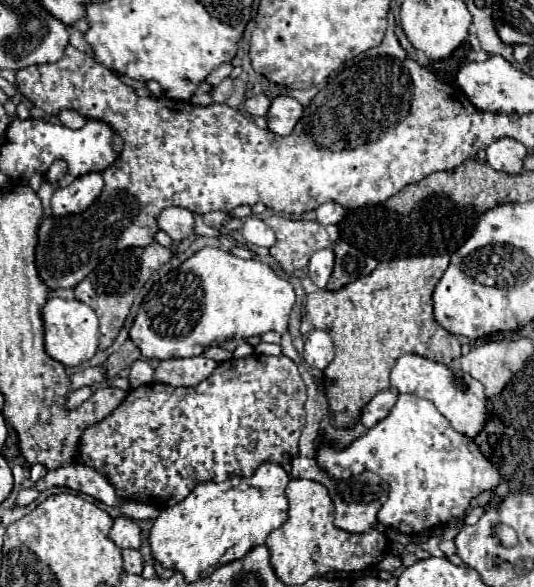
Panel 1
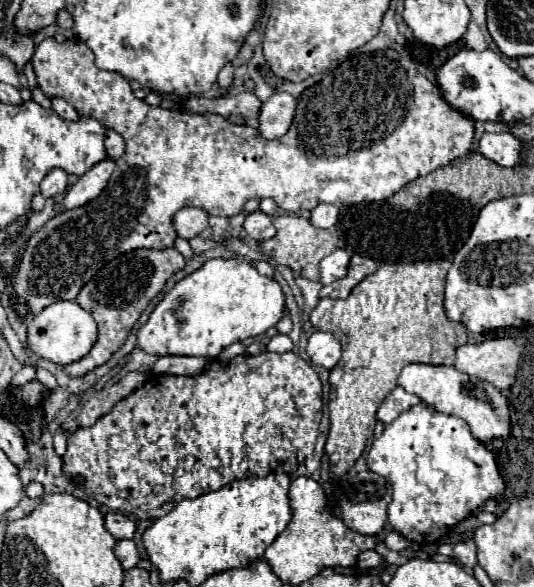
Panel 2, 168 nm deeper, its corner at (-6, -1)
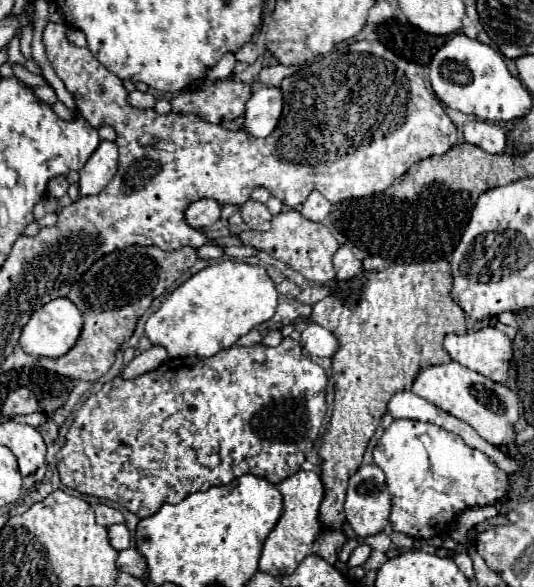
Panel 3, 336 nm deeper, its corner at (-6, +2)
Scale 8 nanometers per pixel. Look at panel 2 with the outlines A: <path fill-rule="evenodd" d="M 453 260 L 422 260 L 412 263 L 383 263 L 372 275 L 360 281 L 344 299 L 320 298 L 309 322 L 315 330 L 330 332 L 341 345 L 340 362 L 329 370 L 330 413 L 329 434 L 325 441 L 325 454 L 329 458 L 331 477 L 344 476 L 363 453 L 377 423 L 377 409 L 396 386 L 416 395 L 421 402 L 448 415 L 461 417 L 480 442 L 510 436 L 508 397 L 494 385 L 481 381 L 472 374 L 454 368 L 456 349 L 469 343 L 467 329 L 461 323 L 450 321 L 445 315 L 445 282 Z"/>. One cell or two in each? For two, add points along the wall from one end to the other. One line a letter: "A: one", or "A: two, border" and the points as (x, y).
A: two, border (452, 366), (410, 362), (399, 372), (396, 380), (397, 385)

